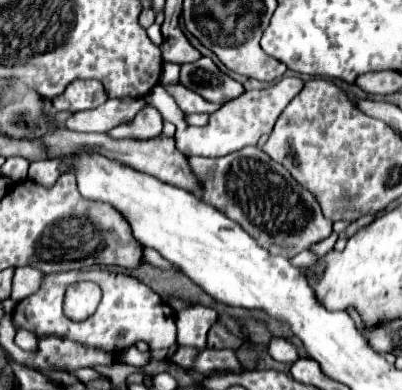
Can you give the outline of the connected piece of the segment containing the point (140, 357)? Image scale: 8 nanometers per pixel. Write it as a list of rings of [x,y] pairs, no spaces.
[[[130,347],[128,351],[122,353],[122,363],[140,369],[140,367],[144,367],[144,365],[150,363],[150,357],[148,357],[148,353],[144,355],[144,353],[140,353],[136,347]]]

